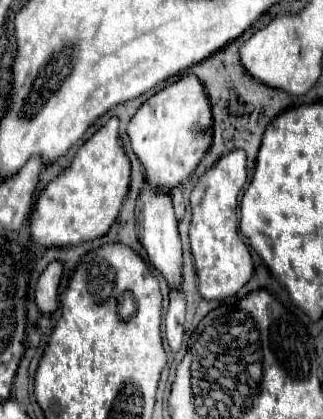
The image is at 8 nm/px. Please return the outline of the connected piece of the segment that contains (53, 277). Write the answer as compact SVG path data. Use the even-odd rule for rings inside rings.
M51 262L47 268L41 272L37 286L35 286L35 306L39 308L41 314L51 314L57 308L57 288L61 280L61 262Z

